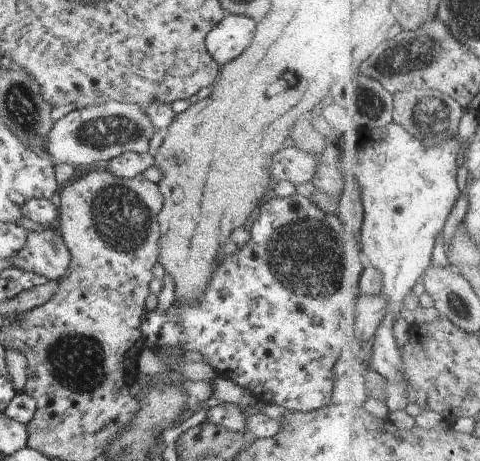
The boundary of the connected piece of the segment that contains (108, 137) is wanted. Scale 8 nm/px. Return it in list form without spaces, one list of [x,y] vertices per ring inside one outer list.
[[[105,101],[75,109],[56,120],[48,132],[42,149],[51,165],[60,162],[72,167],[89,166],[119,157],[122,152],[145,153],[153,133],[157,132],[142,106],[131,103]]]

